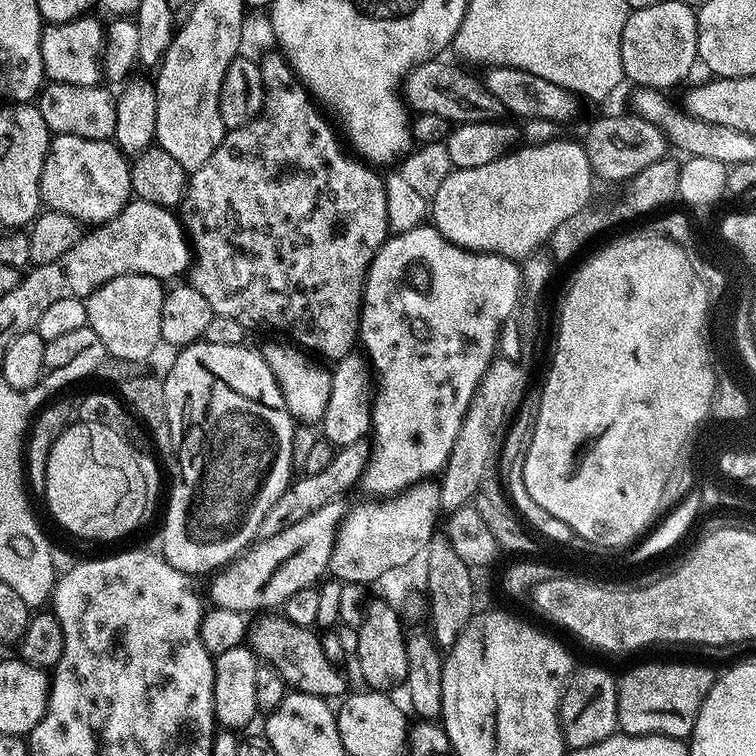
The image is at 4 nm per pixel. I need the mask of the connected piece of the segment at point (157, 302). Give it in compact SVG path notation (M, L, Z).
M130 274L106 282L86 297L88 327L98 334L98 338L102 338L107 355L147 361L151 352L161 347L160 327L165 291L165 285L153 276Z

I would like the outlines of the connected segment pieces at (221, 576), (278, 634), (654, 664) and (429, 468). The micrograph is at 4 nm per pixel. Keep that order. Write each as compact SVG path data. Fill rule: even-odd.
M333 502L314 510L301 521L295 521L278 534L257 539L247 551L211 577L211 603L226 610L256 614L261 610L279 609L298 590L313 587L317 583L315 580L329 571L332 543L345 511L345 505Z
M260 614L250 624L250 647L265 665L282 674L285 684L298 686L299 691L311 696L343 697L346 692L344 678L338 673L337 665L326 658L321 637L312 632L311 627L296 625L284 614Z
M652 660L619 673L616 685L619 731L629 736L691 737L698 710L716 678L717 673L704 664L679 664L676 660Z
M421 226L409 232L397 232L389 235L383 246L376 251L376 257L368 267L368 276L364 279L364 298L360 306L360 330L359 339L368 343L368 352L380 371L380 393L376 401L370 404L372 410L371 431L376 432L375 444L372 450L370 463L366 469L367 479L372 479L372 484L377 488L377 493L394 494L413 484L427 481L436 471L438 473L447 465L451 454L451 448L455 444L455 438L459 434L467 404L475 394L484 372L493 363L492 355L496 352L496 339L501 339L502 326L500 317L511 308L512 296L520 292L521 265L515 259L507 256L494 256L487 252L474 252L466 248L460 248L457 244L451 244L434 226Z

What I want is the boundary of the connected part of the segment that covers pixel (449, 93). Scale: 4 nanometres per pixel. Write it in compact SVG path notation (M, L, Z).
M433 58L424 61L415 66L405 77L404 98L411 109L413 106L417 113L446 115L451 121L459 123L497 120L505 115L506 109L503 104L494 93L489 91L481 77L478 79L443 60L442 58Z

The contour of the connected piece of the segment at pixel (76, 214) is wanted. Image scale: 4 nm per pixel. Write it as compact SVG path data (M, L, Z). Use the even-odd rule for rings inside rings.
M58 135L51 137L40 179L40 199L51 211L95 226L118 215L132 195L129 161L112 140Z

